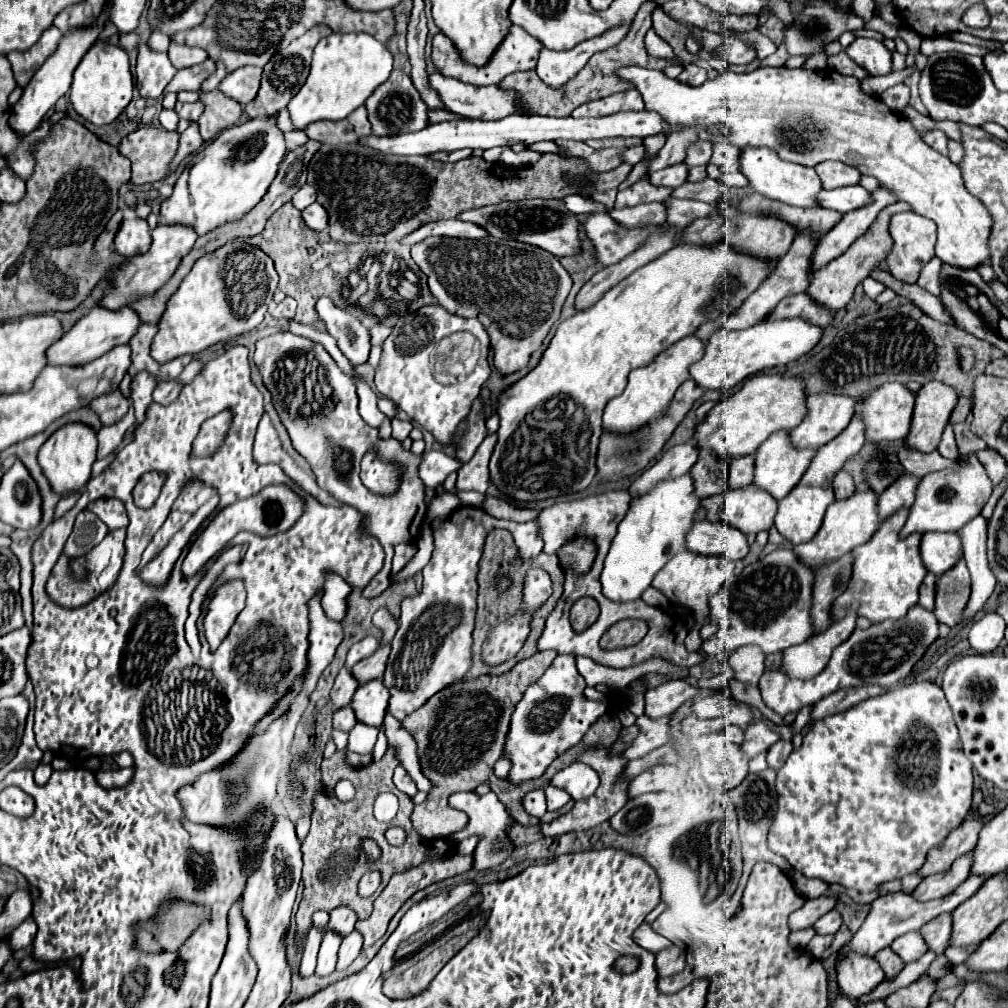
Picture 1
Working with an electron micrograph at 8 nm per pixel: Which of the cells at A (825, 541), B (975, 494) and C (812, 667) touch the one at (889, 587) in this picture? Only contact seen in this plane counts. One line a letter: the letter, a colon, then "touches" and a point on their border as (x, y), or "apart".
A: touches (868, 539)
B: touches (904, 525)
C: touches (846, 613)

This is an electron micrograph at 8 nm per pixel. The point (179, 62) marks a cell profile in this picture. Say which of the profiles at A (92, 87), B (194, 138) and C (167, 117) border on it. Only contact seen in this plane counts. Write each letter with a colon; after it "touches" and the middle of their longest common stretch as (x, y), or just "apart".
A: apart
B: apart
C: apart

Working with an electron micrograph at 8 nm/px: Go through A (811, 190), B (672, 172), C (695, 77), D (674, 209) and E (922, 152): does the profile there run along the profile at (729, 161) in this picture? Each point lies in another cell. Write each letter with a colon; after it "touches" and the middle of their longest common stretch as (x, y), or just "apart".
A: touches (738, 159)
B: apart
C: apart
D: apart
E: touches (728, 142)

